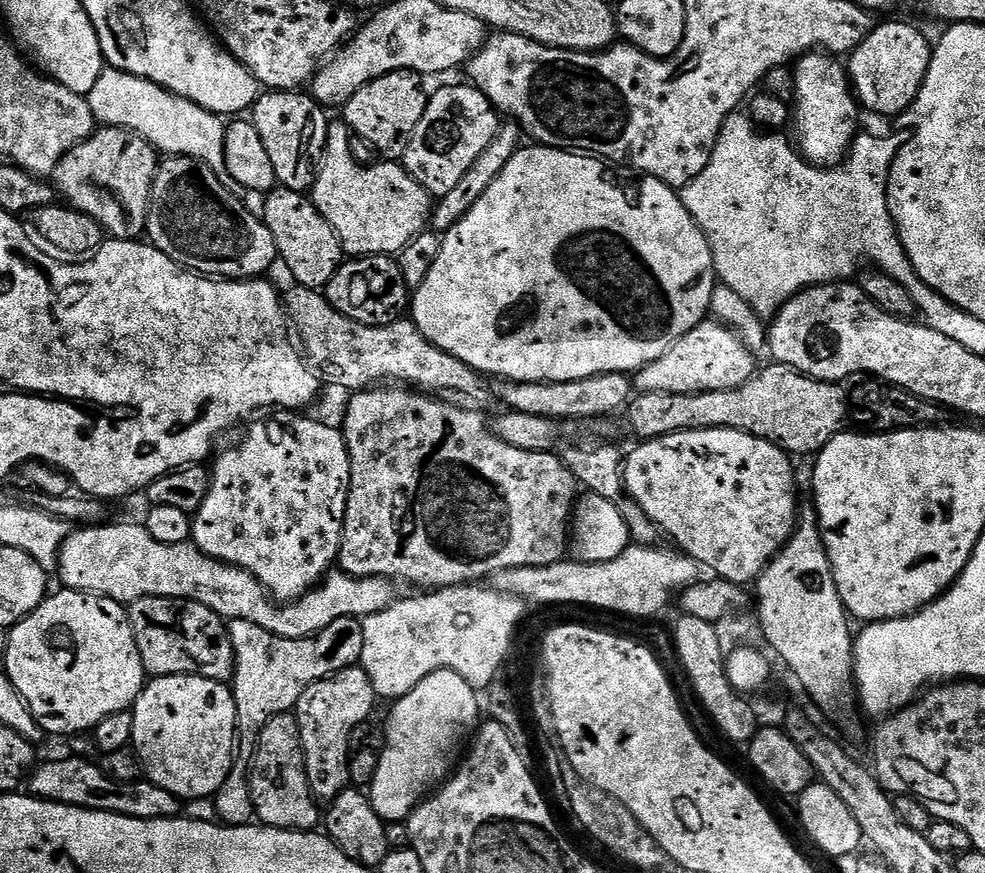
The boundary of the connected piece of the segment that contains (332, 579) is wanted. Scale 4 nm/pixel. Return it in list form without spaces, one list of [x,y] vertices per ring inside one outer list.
[[[108,523],[81,527],[64,540],[58,573],[65,589],[108,596],[125,606],[147,596],[193,600],[214,610],[225,621],[254,622],[254,626],[262,626],[262,630],[295,640],[326,630],[326,626],[338,622],[338,618],[363,618],[381,612],[398,599],[397,585],[391,580],[383,580],[380,576],[358,578],[333,570],[299,600],[280,603],[273,600],[246,570],[210,558],[191,542],[162,546],[162,542],[154,542],[139,523]]]

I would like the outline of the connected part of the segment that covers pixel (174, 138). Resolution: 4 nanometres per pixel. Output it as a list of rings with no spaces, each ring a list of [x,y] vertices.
[[[105,67],[98,82],[94,82],[94,90],[88,92],[86,99],[93,118],[101,125],[124,128],[138,134],[157,153],[169,157],[189,156],[191,160],[199,160],[214,173],[224,188],[232,190],[237,187],[234,178],[230,178],[230,170],[226,170],[224,165],[225,121],[210,110],[175,96],[154,82],[109,67]]]

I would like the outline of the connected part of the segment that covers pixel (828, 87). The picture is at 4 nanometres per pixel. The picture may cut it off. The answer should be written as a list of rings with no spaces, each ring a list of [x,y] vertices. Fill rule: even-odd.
[[[817,50],[799,57],[792,72],[794,128],[796,124],[794,143],[804,159],[819,166],[840,163],[848,155],[858,135],[858,101],[852,91],[845,65],[836,60],[839,59],[835,55]]]

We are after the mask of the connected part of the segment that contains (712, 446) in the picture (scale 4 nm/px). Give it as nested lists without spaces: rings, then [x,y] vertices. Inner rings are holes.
[[[707,428],[697,432],[675,432],[669,436],[659,436],[656,440],[645,440],[635,445],[632,453],[627,453],[624,461],[624,489],[628,491],[632,501],[652,519],[661,533],[664,532],[673,540],[675,547],[681,553],[687,554],[700,565],[701,569],[710,571],[721,580],[729,580],[732,584],[748,586],[759,577],[760,573],[781,550],[785,542],[791,538],[796,529],[798,519],[798,503],[796,504],[796,472],[792,469],[793,461],[788,453],[778,446],[766,442],[762,438],[754,438],[745,432],[730,430],[729,428]]]

